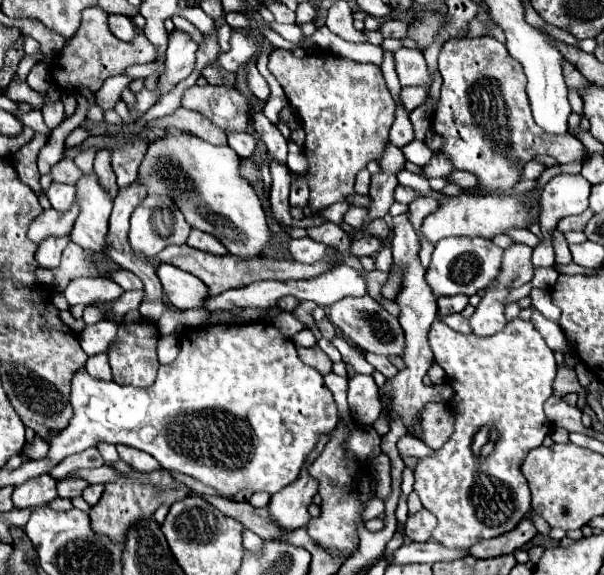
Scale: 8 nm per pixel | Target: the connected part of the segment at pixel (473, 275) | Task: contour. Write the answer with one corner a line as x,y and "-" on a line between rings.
446,237
436,243
432,253
432,263
426,271
426,283
430,285
436,297
450,297
450,295
476,295
486,287
494,275
498,275
500,259
504,249
496,247
492,241
482,237

